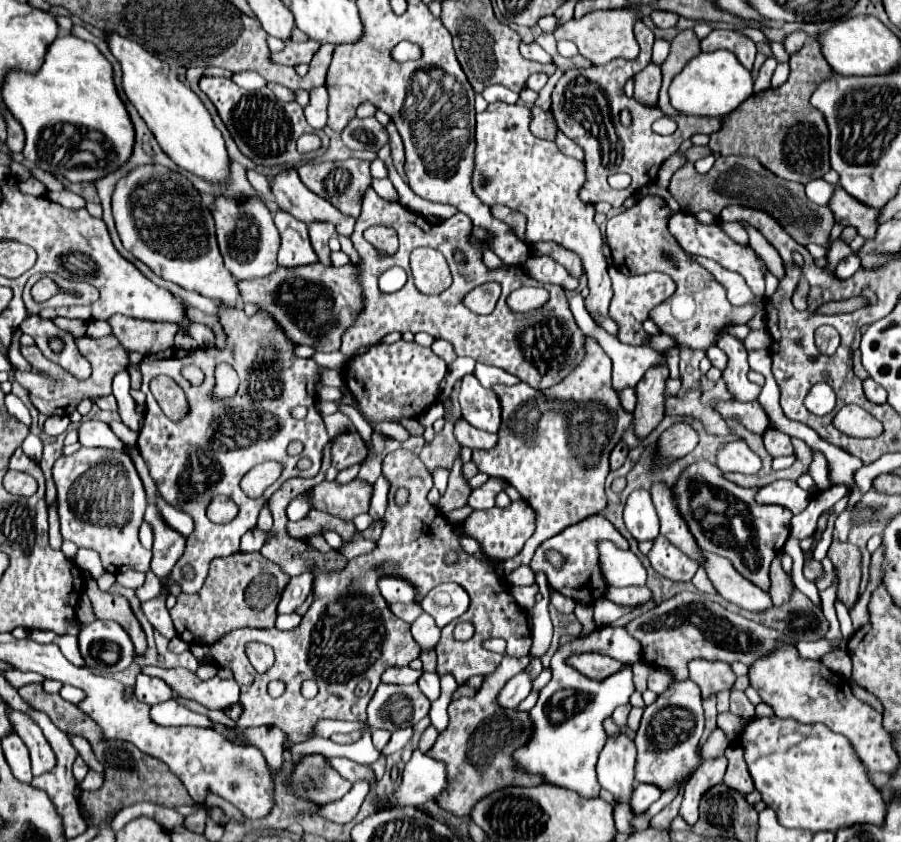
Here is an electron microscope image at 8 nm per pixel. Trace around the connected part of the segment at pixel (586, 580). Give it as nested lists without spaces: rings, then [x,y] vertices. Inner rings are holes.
[[[593,515],[593,517],[587,517],[587,521],[579,521],[579,525],[571,525],[571,529],[563,529],[563,533],[555,535],[555,537],[547,539],[543,545],[539,545],[539,549],[535,551],[535,557],[533,557],[533,561],[531,561],[529,567],[533,569],[533,573],[545,571],[547,579],[549,579],[549,585],[555,591],[559,591],[559,593],[563,593],[567,597],[573,597],[579,603],[591,603],[591,601],[603,597],[603,593],[605,593],[603,573],[599,569],[597,539],[609,539],[615,545],[619,545],[623,549],[629,549],[625,537],[605,517]],[[545,551],[557,551],[563,557],[563,567],[557,569],[549,561],[545,561],[543,559]]]

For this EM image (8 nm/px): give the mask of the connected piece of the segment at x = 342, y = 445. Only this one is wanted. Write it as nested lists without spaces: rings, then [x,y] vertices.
[[[349,433],[343,437],[337,437],[333,441],[333,467],[345,469],[355,463],[361,463],[367,457],[367,449],[359,433]]]

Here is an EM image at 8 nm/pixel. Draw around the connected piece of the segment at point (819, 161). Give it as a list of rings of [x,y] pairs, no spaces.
[[[815,39],[805,43],[799,53],[791,55],[789,69],[789,79],[781,87],[755,93],[743,101],[735,113],[729,113],[723,129],[719,133],[711,133],[709,149],[723,157],[755,157],[773,175],[805,185],[811,179],[823,177],[823,173],[831,169],[827,123],[817,109],[811,109],[809,97],[815,91],[815,85],[819,85],[823,77],[829,77],[833,69],[829,69]]]

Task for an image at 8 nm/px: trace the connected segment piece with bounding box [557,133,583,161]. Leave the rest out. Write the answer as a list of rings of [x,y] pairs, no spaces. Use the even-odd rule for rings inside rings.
[[[557,133],[557,147],[559,147],[567,157],[573,157],[573,159],[577,159],[577,161],[583,161],[583,149],[581,149],[575,141],[571,141],[569,137],[565,137],[565,135],[561,135],[561,133]]]

